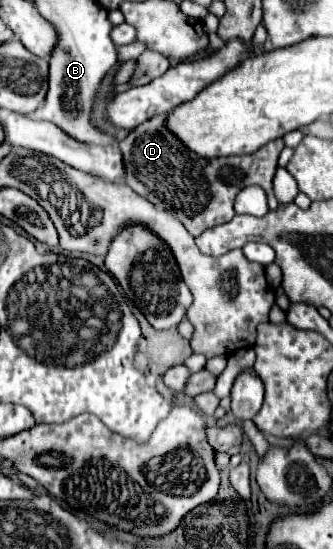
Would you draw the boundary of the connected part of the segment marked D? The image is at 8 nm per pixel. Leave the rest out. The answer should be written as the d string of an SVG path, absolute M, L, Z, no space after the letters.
M161 114L131 130L129 136L119 142L119 148L125 162L125 184L153 206L173 212L173 216L177 216L193 236L229 222L235 216L233 200L245 186L259 184L267 192L269 208L277 210L279 206L273 192L273 176L277 170L277 158L283 150L281 138L265 144L261 148L261 158L259 152L253 152L207 160L185 148L185 144L169 132L167 114Z

